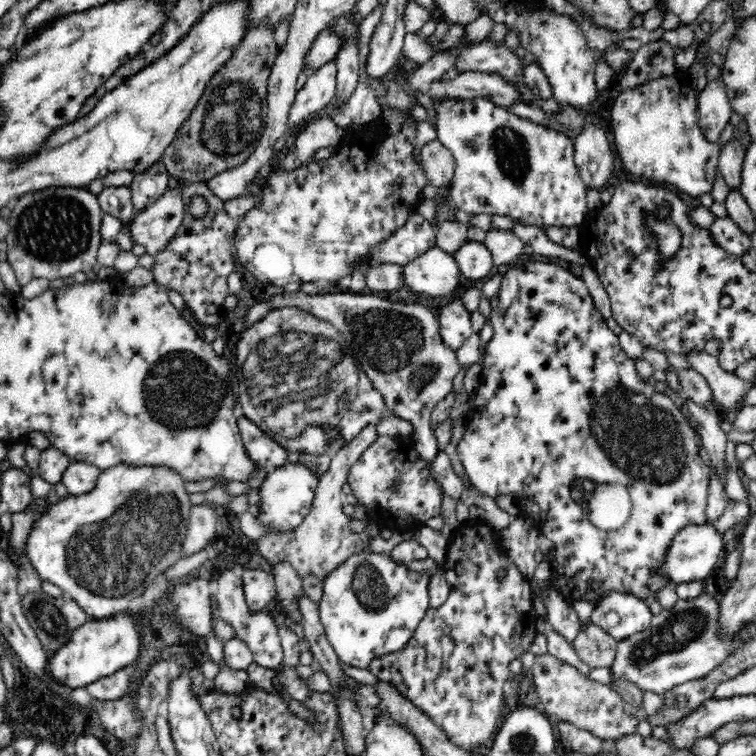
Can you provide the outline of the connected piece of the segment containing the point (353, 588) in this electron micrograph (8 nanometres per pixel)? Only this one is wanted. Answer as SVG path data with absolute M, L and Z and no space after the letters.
M373 552L354 554L352 558L342 562L342 566L338 566L323 583L324 595L319 605L320 620L340 662L359 669L366 669L375 658L404 648L418 622L430 608L429 578L428 575L421 575L405 565L397 564L390 557L382 557Z

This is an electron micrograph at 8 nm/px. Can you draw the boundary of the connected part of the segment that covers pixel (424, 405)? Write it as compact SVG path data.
M288 288L264 301L272 309L295 307L305 310L316 318L329 322L340 334L343 334L354 361L359 369L370 377L374 387L382 393L386 405L394 411L395 416L404 418L412 424L416 451L419 452L422 460L429 463L440 451L435 434L430 429L430 414L436 404L450 394L452 380L456 378L461 368L455 351L447 347L442 340L439 333L439 320L430 308L422 304L400 304L386 298L388 297L377 293L364 295L360 292L308 295L299 289Z

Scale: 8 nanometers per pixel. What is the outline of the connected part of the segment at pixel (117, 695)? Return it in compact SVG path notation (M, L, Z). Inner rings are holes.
M128 665L85 686L86 694L96 700L120 699L128 689L130 675L134 675L134 665Z

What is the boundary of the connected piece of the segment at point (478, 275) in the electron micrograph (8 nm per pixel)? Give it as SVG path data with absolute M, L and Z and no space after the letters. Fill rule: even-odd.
M466 241L453 253L461 276L470 283L481 282L490 276L494 261L484 242Z

